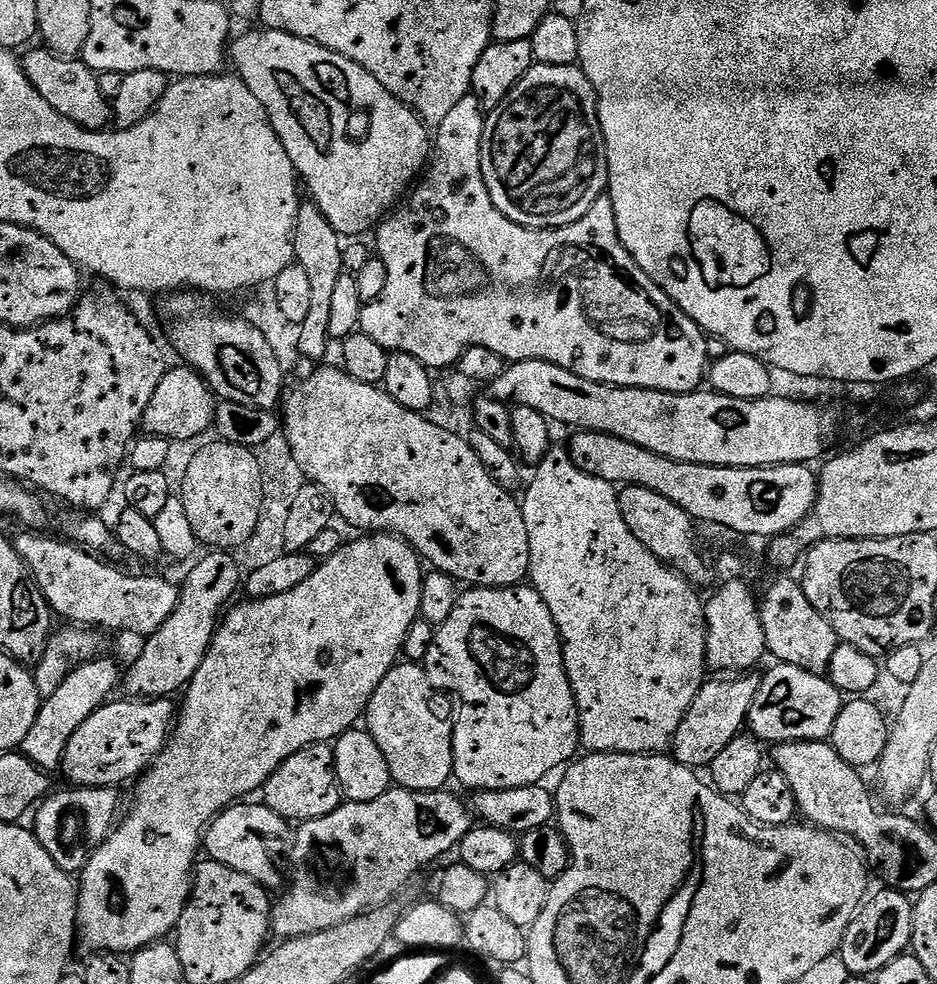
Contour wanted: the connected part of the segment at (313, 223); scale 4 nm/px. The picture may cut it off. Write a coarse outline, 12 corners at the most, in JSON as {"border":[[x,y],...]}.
{"border":[[301,203],[295,263],[312,287],[300,352],[320,360],[345,275],[345,241],[317,204]]}

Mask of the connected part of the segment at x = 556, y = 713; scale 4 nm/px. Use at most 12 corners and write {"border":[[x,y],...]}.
{"border":[[469,587],[422,662],[460,696],[452,775],[538,784],[581,751],[535,588]]}

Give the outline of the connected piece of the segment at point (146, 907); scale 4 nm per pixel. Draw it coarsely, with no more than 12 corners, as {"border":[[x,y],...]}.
{"border":[[349,539],[221,619],[78,876],[92,954],[171,937],[215,816],[368,711],[420,555]]}

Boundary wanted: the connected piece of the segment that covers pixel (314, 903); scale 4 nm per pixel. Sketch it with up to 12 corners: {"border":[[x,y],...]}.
{"border":[[393,786],[303,821],[271,935],[392,899],[474,826]]}

